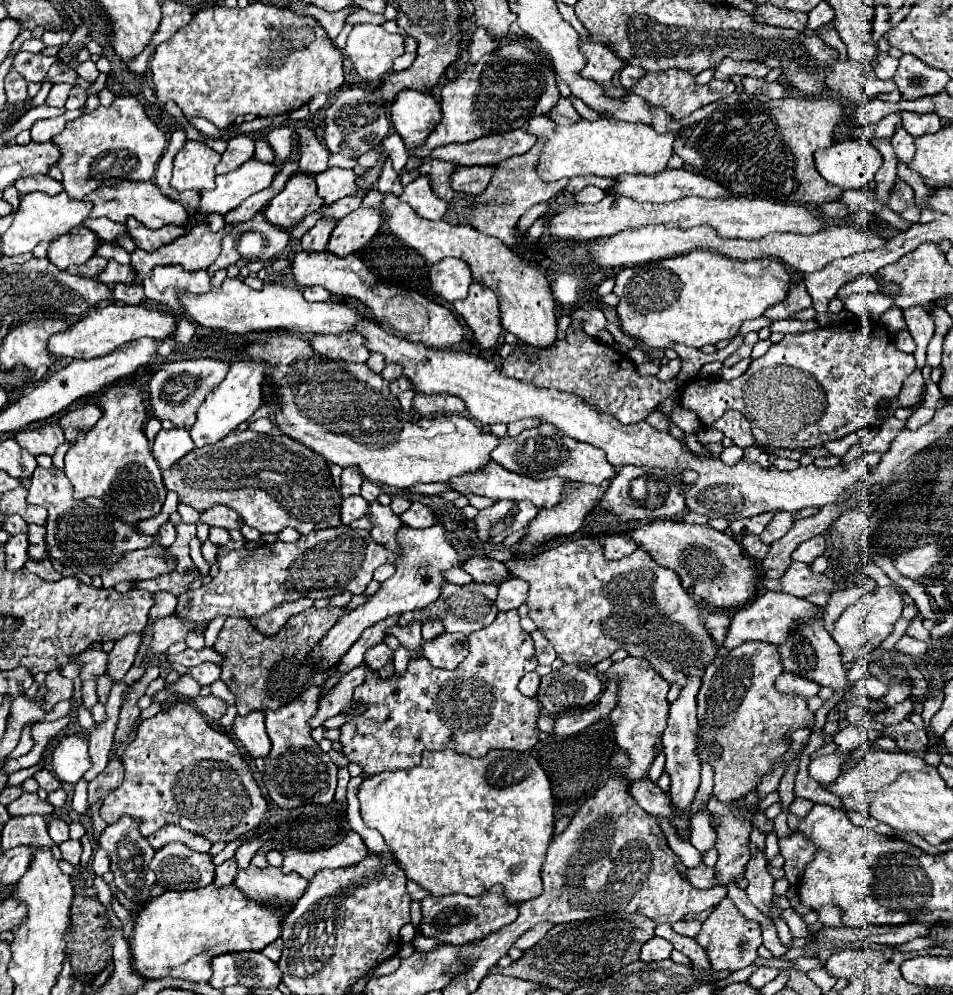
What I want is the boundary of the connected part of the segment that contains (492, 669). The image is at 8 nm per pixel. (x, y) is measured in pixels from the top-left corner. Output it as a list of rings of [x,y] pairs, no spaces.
[[[516,610],[498,612],[496,620],[469,635],[469,652],[464,662],[456,670],[440,670],[430,664],[430,660],[410,660],[408,670],[402,678],[382,680],[378,672],[370,672],[364,684],[354,692],[354,700],[366,702],[368,710],[360,716],[354,716],[340,728],[340,742],[344,754],[350,762],[362,766],[362,770],[372,776],[384,770],[402,770],[412,768],[414,760],[420,762],[422,750],[454,750],[466,756],[484,756],[492,748],[530,750],[538,742],[536,718],[540,714],[538,704],[524,696],[518,690],[518,682],[526,672],[532,672],[538,662],[534,656],[534,642],[528,632],[520,628],[520,618]]]

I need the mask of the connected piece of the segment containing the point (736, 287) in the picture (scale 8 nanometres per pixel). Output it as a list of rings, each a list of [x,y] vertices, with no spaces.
[[[692,250],[682,256],[664,258],[632,268],[622,268],[616,274],[614,294],[620,298],[616,312],[622,320],[622,330],[632,338],[642,340],[650,348],[668,348],[672,342],[680,342],[686,346],[700,348],[704,344],[716,344],[720,340],[732,340],[742,322],[750,318],[758,318],[766,308],[786,300],[792,288],[792,276],[780,260],[774,258],[758,258],[758,260],[730,260],[710,250]]]

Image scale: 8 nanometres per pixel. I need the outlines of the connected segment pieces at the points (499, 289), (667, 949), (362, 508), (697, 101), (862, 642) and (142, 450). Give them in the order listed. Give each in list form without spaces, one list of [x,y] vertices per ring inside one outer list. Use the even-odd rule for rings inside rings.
[[[386,194],[382,202],[382,210],[386,212],[386,222],[390,230],[406,242],[410,248],[418,250],[426,260],[436,262],[446,256],[460,258],[470,264],[472,278],[478,282],[488,284],[502,300],[502,328],[518,336],[524,344],[538,346],[538,348],[552,348],[556,344],[556,316],[554,316],[554,298],[550,294],[550,284],[546,276],[532,266],[528,260],[524,260],[520,254],[514,254],[502,240],[494,236],[486,236],[472,228],[470,224],[448,224],[444,220],[426,220],[420,218],[408,204],[400,202],[398,196]]]
[[[652,938],[648,940],[644,946],[642,946],[642,952],[640,952],[640,960],[642,962],[662,962],[662,960],[668,960],[670,958],[670,952],[672,952],[672,944],[664,938]]]
[[[360,494],[358,496],[348,496],[342,500],[342,524],[350,524],[356,518],[366,516],[370,510],[370,502],[364,500]]]
[[[664,70],[664,72],[646,72],[646,76],[642,76],[638,80],[636,86],[632,86],[626,96],[630,94],[638,94],[642,96],[652,108],[662,108],[666,114],[670,114],[672,118],[684,118],[684,116],[690,116],[694,110],[710,104],[710,102],[716,102],[720,98],[726,98],[730,96],[732,92],[736,90],[734,82],[732,80],[712,80],[704,86],[696,84],[696,76],[690,74],[690,72],[682,72],[682,70]]]
[[[896,584],[886,588],[876,588],[872,594],[866,594],[856,604],[848,606],[836,620],[834,630],[830,632],[832,638],[838,642],[838,646],[842,648],[842,662],[848,664],[854,658],[862,658],[870,654],[874,648],[878,648],[880,642],[892,634],[894,622],[902,616],[902,608],[904,608],[904,598],[900,586]]]
[[[114,384],[110,386],[100,398],[98,408],[102,410],[102,418],[94,424],[92,430],[80,432],[74,446],[66,452],[66,466],[64,472],[70,478],[74,486],[74,498],[86,498],[86,496],[98,496],[108,504],[116,504],[116,514],[126,522],[136,522],[150,518],[162,510],[164,498],[166,498],[166,486],[162,480],[162,472],[158,462],[152,456],[150,442],[144,434],[144,420],[148,418],[148,404],[146,394],[134,386],[134,384]]]

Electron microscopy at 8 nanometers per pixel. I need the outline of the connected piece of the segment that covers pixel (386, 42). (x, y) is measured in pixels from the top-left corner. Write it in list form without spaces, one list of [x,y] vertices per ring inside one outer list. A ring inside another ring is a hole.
[[[356,24],[348,36],[344,54],[350,56],[364,80],[374,82],[390,72],[396,56],[404,54],[404,36],[390,34],[376,24]]]

